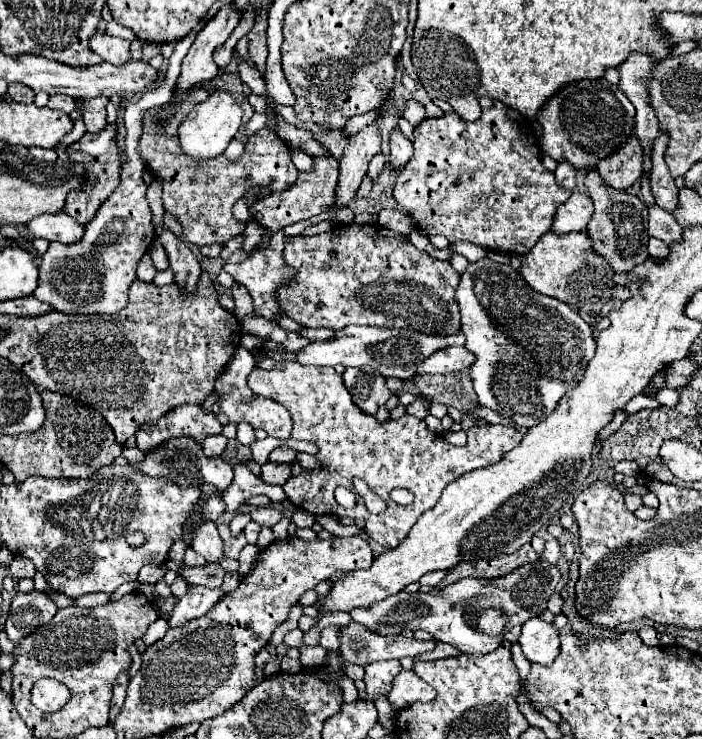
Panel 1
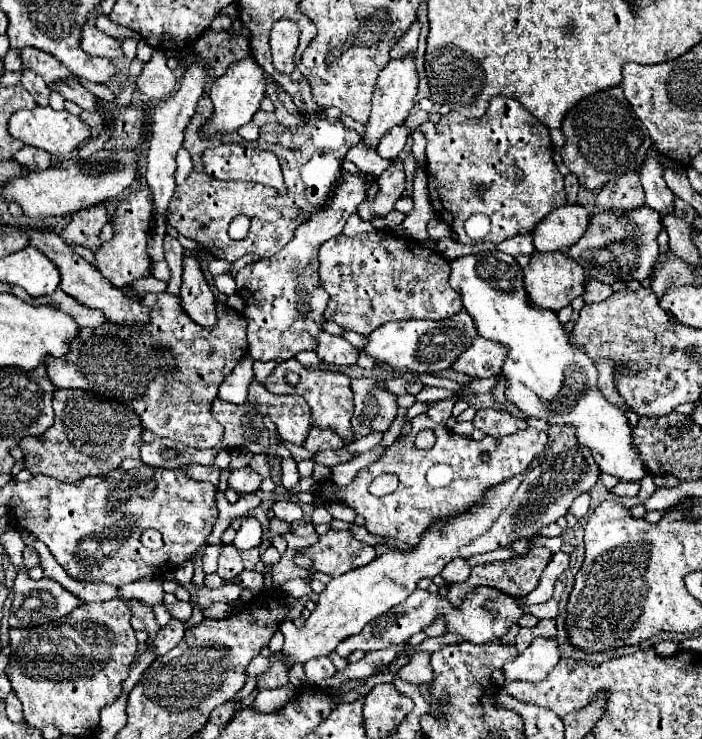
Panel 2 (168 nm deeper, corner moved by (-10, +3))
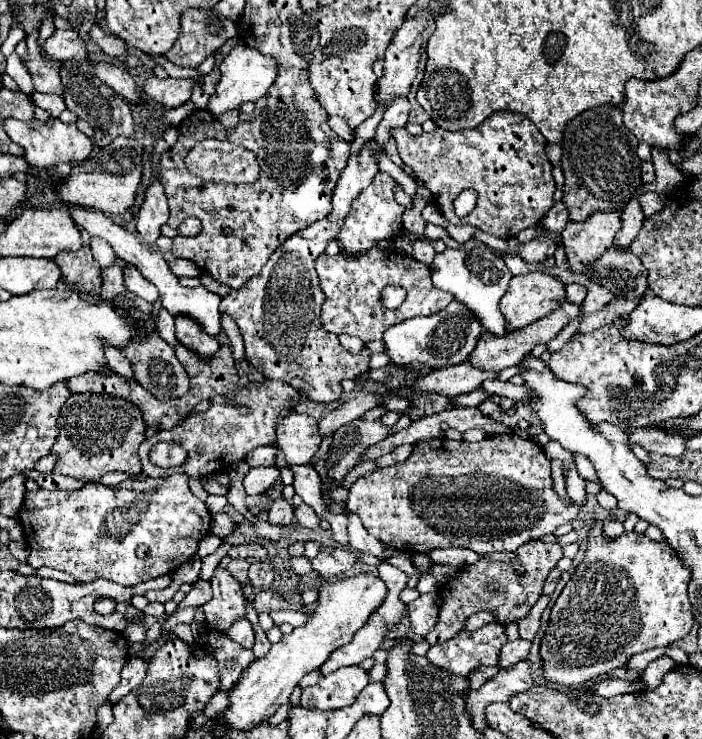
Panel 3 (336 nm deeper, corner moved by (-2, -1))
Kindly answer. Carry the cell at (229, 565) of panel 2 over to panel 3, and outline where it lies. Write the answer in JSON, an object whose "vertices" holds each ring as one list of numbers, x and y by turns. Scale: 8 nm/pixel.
{"vertices":[[220,564,216,568,216,574,210,578,210,584,212,584,212,600,204,604,204,612,206,612,206,622,208,626,218,626,220,630,226,630,236,618,242,618,244,616,244,596,242,596,242,586,240,582]]}

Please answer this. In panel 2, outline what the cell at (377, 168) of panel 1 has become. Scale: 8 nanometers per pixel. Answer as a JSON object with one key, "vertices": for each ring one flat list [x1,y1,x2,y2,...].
{"vertices":[[400,124,400,126,390,128,390,130,386,132,386,136,380,140,378,148,376,148,378,154,380,154,382,158,394,160,394,158,398,156,398,152,406,146,408,136,410,136,410,130,406,128,406,124]]}

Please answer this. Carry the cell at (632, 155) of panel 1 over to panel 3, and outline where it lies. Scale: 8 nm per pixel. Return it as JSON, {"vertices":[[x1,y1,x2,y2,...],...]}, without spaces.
{"vertices":[[622,210,596,212,584,222,568,222,562,232,564,250,572,272,584,272,600,254,614,244,616,234,622,228]]}

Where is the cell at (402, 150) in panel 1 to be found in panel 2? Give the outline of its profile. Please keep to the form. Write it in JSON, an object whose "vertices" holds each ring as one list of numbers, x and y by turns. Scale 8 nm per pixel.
{"vertices":[[394,162,394,166,388,168,384,174,380,174,376,182,378,182,378,192,374,200,366,202,366,206,358,206,358,216,364,222,370,222,372,218,378,216,386,216,388,212,394,210,394,204,402,196,404,182,406,182,402,164]]}

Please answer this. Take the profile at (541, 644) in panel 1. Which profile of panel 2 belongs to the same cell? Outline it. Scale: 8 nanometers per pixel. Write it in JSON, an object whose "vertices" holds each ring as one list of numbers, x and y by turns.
{"vertices":[[536,638,518,658,504,664,506,680,528,680,540,682,550,674,550,670,558,664,558,644,556,638]]}

